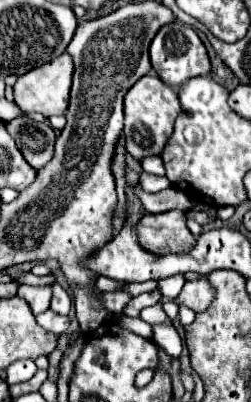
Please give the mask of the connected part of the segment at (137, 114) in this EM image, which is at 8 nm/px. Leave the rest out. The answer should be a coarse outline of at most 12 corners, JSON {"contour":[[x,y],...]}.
{"contour":[[156,73],[124,99],[124,147],[160,155],[180,101]]}

